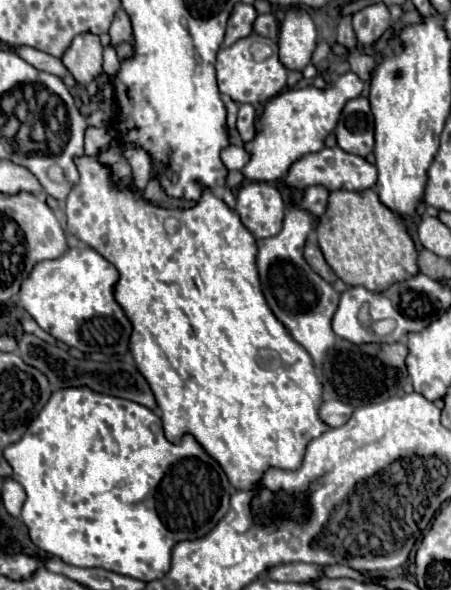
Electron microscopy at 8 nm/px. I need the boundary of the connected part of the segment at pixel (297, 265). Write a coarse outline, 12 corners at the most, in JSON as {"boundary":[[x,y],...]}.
{"boundary":[[312,215],[258,243],[262,293],[320,367],[340,293],[304,261]]}

